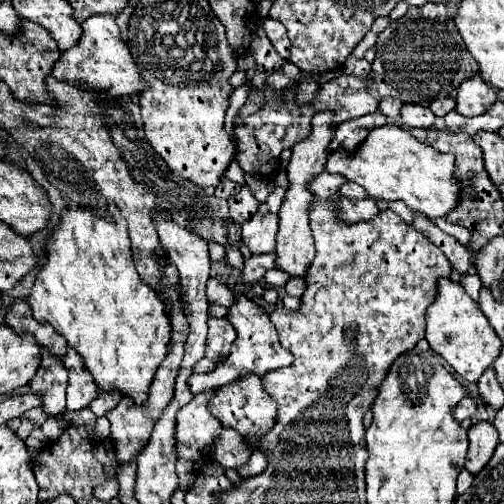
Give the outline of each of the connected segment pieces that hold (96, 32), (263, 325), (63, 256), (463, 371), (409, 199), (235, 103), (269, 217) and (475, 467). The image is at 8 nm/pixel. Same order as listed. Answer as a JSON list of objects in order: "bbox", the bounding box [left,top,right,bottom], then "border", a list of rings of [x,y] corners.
[{"bbox":[52,14,148,104],"border":[[[98,14],[98,16],[84,20],[82,28],[84,28],[84,32],[82,32],[80,42],[74,48],[60,54],[60,60],[56,62],[52,76],[60,82],[68,82],[68,84],[82,86],[82,88],[108,90],[112,96],[130,98],[136,104],[140,90],[144,90],[144,86],[148,86],[148,82],[144,82],[144,78],[140,78],[140,70],[138,70],[128,46],[120,38],[120,28],[118,28],[116,20],[108,14]]]},{"bbox":[190,296,294,394],"border":[[[238,296],[236,304],[230,308],[228,320],[230,320],[230,324],[234,326],[234,330],[238,334],[238,338],[236,338],[236,342],[232,346],[232,352],[224,362],[218,363],[214,372],[192,374],[190,390],[193,394],[212,390],[216,386],[224,386],[228,382],[236,382],[236,378],[244,378],[248,374],[256,374],[256,376],[262,378],[264,374],[268,374],[272,370],[280,370],[284,366],[292,366],[292,362],[294,362],[294,356],[280,346],[276,328],[270,322],[270,318],[266,316],[266,312],[258,304],[248,300],[246,296]]]},{"bbox":[28,206,170,406],"border":[[[80,206],[64,210],[58,230],[48,240],[48,262],[38,272],[28,304],[38,322],[48,322],[60,336],[66,338],[68,346],[80,354],[82,366],[92,374],[100,390],[116,390],[122,396],[132,398],[136,406],[142,406],[148,400],[152,378],[168,352],[166,346],[170,342],[170,320],[164,312],[164,302],[160,296],[140,280],[134,268],[124,218],[120,212],[112,212],[110,208],[108,212],[112,220],[96,218],[90,210]]]},{"bbox":[426,278,502,382],"border":[[[442,278],[438,284],[436,302],[428,308],[426,314],[426,340],[434,352],[438,352],[466,382],[478,382],[488,366],[494,364],[502,350],[500,338],[488,324],[488,318],[482,314],[480,306],[466,294],[466,290]]]},{"bbox":[326,124,460,218],"border":[[[394,124],[372,130],[356,154],[346,154],[344,150],[330,154],[326,170],[332,174],[342,174],[346,180],[360,184],[372,198],[386,202],[402,200],[412,212],[426,214],[428,218],[446,216],[460,200],[460,186],[454,176],[452,154],[434,150]]]},{"bbox":[226,84,248,136],"border":[[[242,84],[240,88],[236,88],[234,90],[234,94],[230,96],[230,108],[228,108],[228,112],[226,112],[226,132],[232,136],[232,120],[234,120],[234,116],[236,116],[236,112],[246,104],[246,100],[248,100],[248,94],[246,94],[248,90],[246,90],[246,84]]]},{"bbox":[242,214,278,254],"border":[[[254,214],[242,224],[242,240],[252,254],[274,252],[278,232],[278,214]]]},{"bbox":[464,422,498,476],"border":[[[478,422],[468,430],[468,440],[470,440],[470,448],[464,467],[470,474],[476,476],[492,458],[498,446],[498,434],[490,422]]]}]

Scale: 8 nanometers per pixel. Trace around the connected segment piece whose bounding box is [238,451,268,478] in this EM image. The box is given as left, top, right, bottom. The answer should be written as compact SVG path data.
M254 451L248 464L246 464L246 468L240 468L238 474L240 474L242 478L248 478L248 476L260 474L267 466L268 460L266 454L260 451Z

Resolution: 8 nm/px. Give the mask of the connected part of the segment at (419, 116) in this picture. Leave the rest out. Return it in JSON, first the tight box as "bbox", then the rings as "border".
{"bbox":[400,104,436,130],"border":[[[404,104],[402,106],[402,116],[400,122],[408,128],[424,128],[428,130],[434,124],[436,116],[432,114],[430,108],[424,106],[414,106],[414,104]]]}

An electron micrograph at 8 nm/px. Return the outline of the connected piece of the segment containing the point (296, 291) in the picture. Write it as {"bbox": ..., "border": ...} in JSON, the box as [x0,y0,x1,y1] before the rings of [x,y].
{"bbox":[284,278,306,296],"border":[[[290,278],[284,286],[286,294],[288,296],[302,296],[304,290],[306,290],[306,284],[304,284],[304,278]]]}

